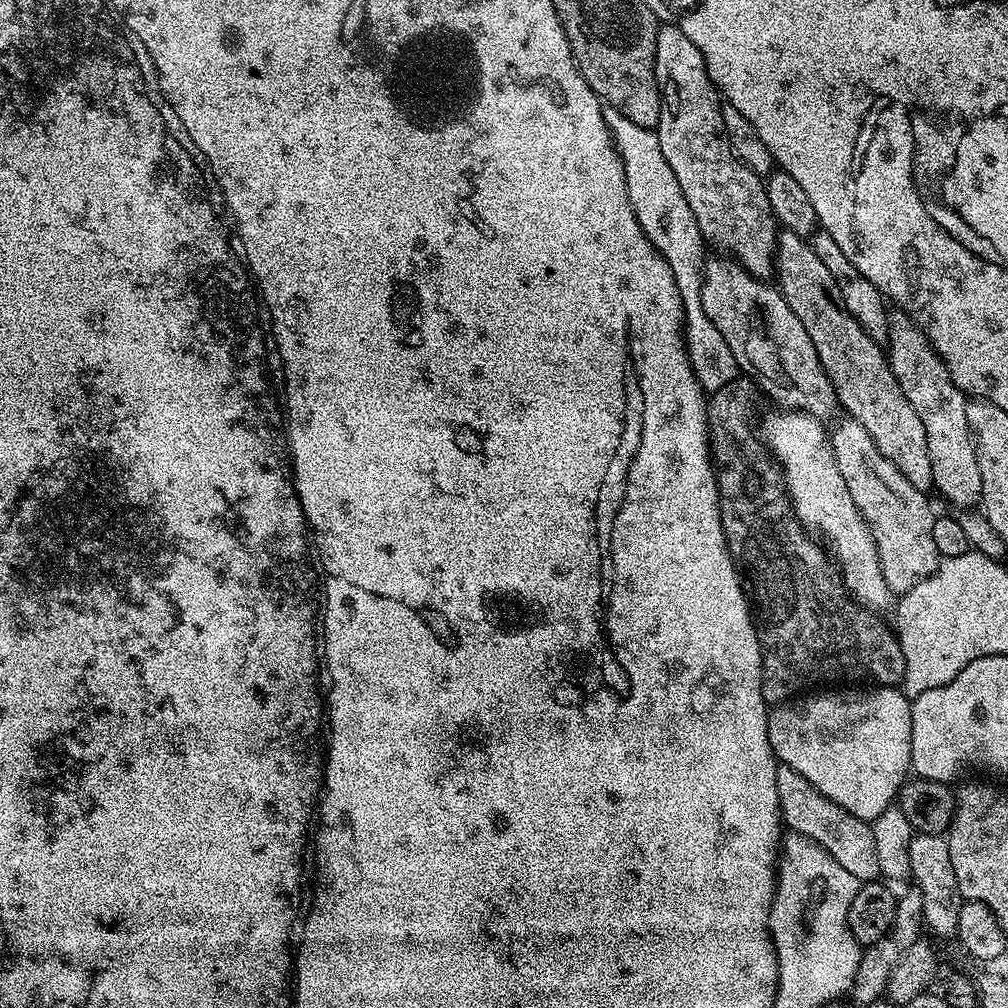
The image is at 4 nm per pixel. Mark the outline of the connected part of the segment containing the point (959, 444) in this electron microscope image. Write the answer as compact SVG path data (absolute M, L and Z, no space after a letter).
M896 310L890 316L886 355L906 402L914 406L914 414L922 418L926 430L926 450L930 450L932 483L935 491L960 510L972 510L982 501L982 470L978 470L976 440L966 418L968 400L950 378L942 358L932 349L919 326L905 312Z

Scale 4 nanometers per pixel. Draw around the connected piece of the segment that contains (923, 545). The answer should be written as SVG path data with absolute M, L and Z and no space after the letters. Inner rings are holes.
M844 418L836 429L831 429L830 443L834 462L838 462L838 474L842 474L842 482L846 482L846 490L850 490L850 498L854 498L854 506L858 506L876 543L882 578L886 578L886 586L890 586L894 594L909 592L911 588L918 586L918 582L925 580L939 566L942 559L938 554L938 546L934 546L936 516L928 505L929 497L910 486L906 478L902 478L898 466L894 466L894 462L890 462L880 453L878 446L874 446L874 438L866 434L866 426L862 426L857 420Z

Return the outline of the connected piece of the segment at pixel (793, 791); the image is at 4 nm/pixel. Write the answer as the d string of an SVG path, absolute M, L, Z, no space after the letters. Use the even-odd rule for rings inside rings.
M780 764L776 769L776 789L780 799L780 818L785 829L802 834L826 849L834 860L854 878L861 882L872 882L880 872L881 841L876 839L876 829L869 821L854 818L842 806L826 798L798 770Z

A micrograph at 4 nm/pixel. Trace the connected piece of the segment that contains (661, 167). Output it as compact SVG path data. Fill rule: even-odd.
M611 110L605 111L604 120L608 124L609 132L612 133L612 142L616 145L616 153L620 156L620 161L624 167L626 190L634 214L640 223L640 231L644 232L650 243L664 255L676 279L684 307L684 343L688 349L688 359L693 362L724 360L723 379L725 381L737 379L738 369L734 354L728 351L718 326L714 326L714 322L710 322L710 318L706 318L706 310L702 306L702 282L704 281L702 265L706 259L706 251L704 252L706 244L698 230L694 210L690 210L690 202L686 202L686 194L682 194L682 186L678 186L678 178L674 178L674 170L670 170L670 162L666 162L666 157L662 155L662 146L658 142L655 131L651 128L637 126L634 122L630 122L630 118Z

